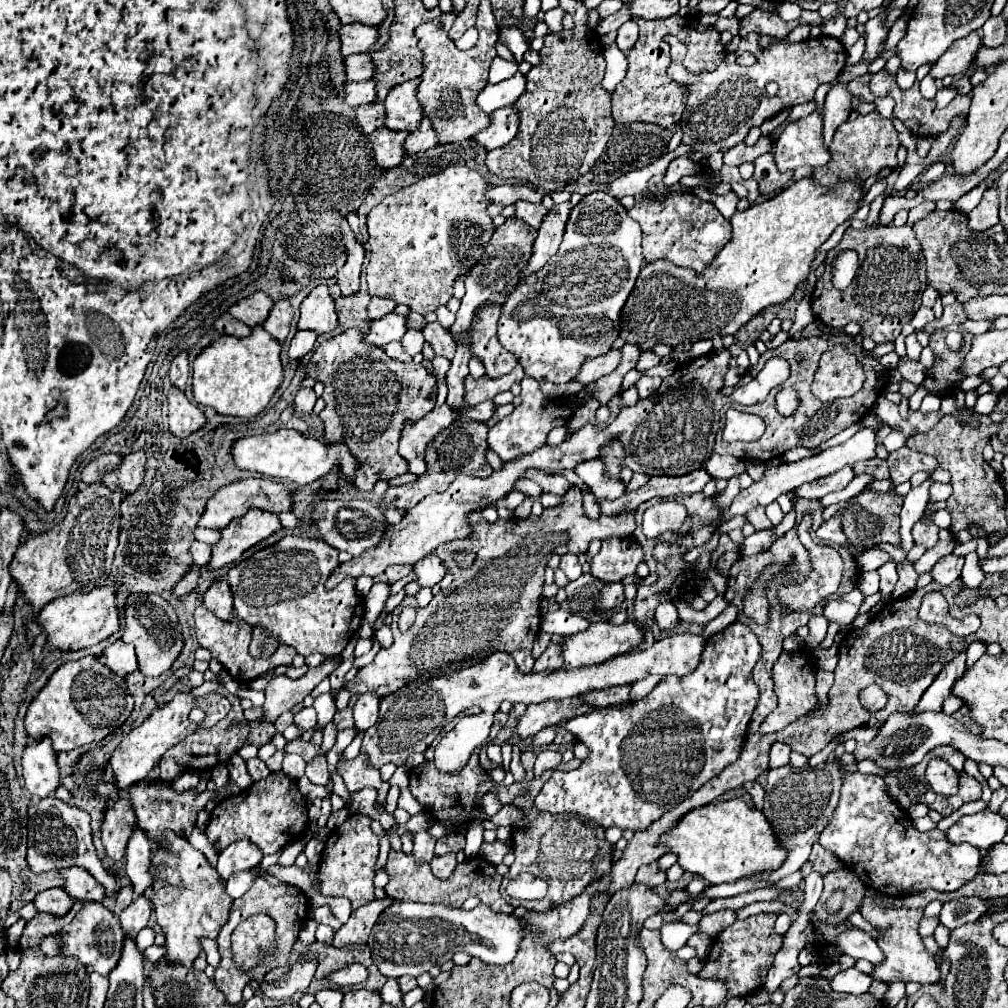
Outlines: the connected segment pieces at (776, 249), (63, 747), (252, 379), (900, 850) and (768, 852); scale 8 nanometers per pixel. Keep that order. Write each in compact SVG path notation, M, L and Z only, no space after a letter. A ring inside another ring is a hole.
M800 179L776 197L766 199L762 203L754 203L746 211L736 211L730 219L732 241L726 243L726 247L722 247L722 251L702 273L676 267L670 261L646 263L638 275L638 281L626 305L622 307L622 339L626 343L638 345L642 351L652 351L660 343L670 347L688 347L696 341L712 339L716 335L734 335L762 309L788 301L794 295L798 283L808 277L810 263L814 261L814 251L832 235L832 231L840 223L844 223L856 213L858 201L862 199L860 187L862 185L854 183L818 187L812 183L812 179Z
M82 657L60 665L30 701L24 725L32 739L50 737L56 753L76 749L86 743L100 743L108 733L120 727L132 711L132 695L124 689L124 679L110 671L98 657ZM128 695L128 699L126 699Z
M262 325L252 327L248 337L220 335L204 347L192 365L194 399L200 405L210 405L222 415L254 417L258 415L282 383L280 343L264 331Z
M860 771L842 773L840 803L832 821L820 833L818 843L832 851L860 881L886 897L912 895L928 887L936 891L956 891L972 881L980 867L980 851L972 845L954 845L946 841L940 829L920 833L902 807L886 793L884 779L878 775L862 775Z
M742 799L716 801L692 809L662 835L660 845L666 845L678 857L678 865L684 871L700 875L710 885L738 881L756 871L778 869L786 859L786 849L776 843L762 811L746 805Z

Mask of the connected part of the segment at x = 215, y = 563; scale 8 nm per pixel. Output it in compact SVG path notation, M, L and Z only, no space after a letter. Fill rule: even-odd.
M250 509L246 517L238 517L238 521L230 521L230 525L222 529L222 537L216 545L212 545L212 557L206 567L220 569L234 563L246 549L260 543L280 527L282 525L274 513Z

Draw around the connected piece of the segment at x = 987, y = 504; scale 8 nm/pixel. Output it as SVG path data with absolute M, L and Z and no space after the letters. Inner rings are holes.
M974 413L974 417L976 417L978 425L962 423L960 417L954 417L954 415L944 415L938 421L938 425L934 425L930 431L918 433L918 435L914 435L914 437L910 437L906 441L906 447L936 457L938 467L946 469L952 475L950 483L954 487L954 493L947 499L947 509L952 516L952 526L949 531L954 538L961 529L968 529L970 524L973 524L973 522L978 523L979 520L981 521L978 526L978 535L980 537L1006 529L1006 513L1004 513L1006 491L1004 491L998 475L988 467L988 463L982 457L982 449L990 441L990 437L994 433L1006 431L1006 421L994 423L988 415L980 415L980 413ZM970 512L975 514L974 521L973 516L970 516ZM993 517L996 519L996 528L993 528ZM989 522L991 532L986 532L988 530L985 523L988 525Z

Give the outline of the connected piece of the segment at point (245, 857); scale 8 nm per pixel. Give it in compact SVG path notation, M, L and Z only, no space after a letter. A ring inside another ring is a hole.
M236 841L232 845L228 845L218 859L218 875L220 879L226 883L228 877L236 871L244 871L248 867L254 867L262 861L262 851L254 845L250 845L248 841Z

